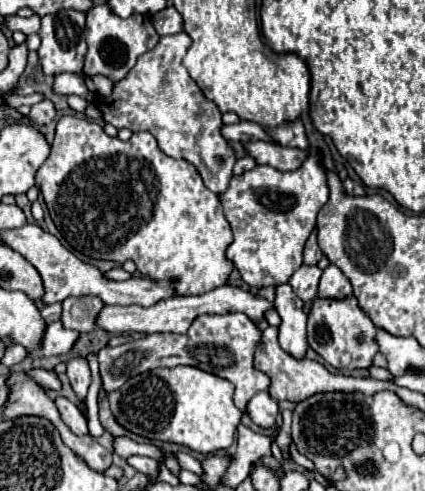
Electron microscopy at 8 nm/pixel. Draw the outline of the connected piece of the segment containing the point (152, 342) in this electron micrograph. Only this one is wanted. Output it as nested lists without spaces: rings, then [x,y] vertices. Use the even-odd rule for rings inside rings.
[[[230,312],[230,314],[206,314],[198,316],[190,330],[182,336],[178,334],[148,334],[140,340],[116,346],[116,348],[102,348],[98,352],[98,362],[100,362],[100,378],[102,378],[102,390],[104,392],[114,392],[118,390],[126,380],[132,376],[138,376],[142,372],[160,368],[160,366],[196,366],[206,372],[212,372],[220,378],[226,378],[234,384],[236,394],[234,394],[234,404],[246,414],[248,402],[256,392],[268,390],[270,378],[256,370],[252,366],[252,352],[256,346],[256,340],[260,340],[260,330],[254,326],[254,322],[244,316],[242,312]]]

